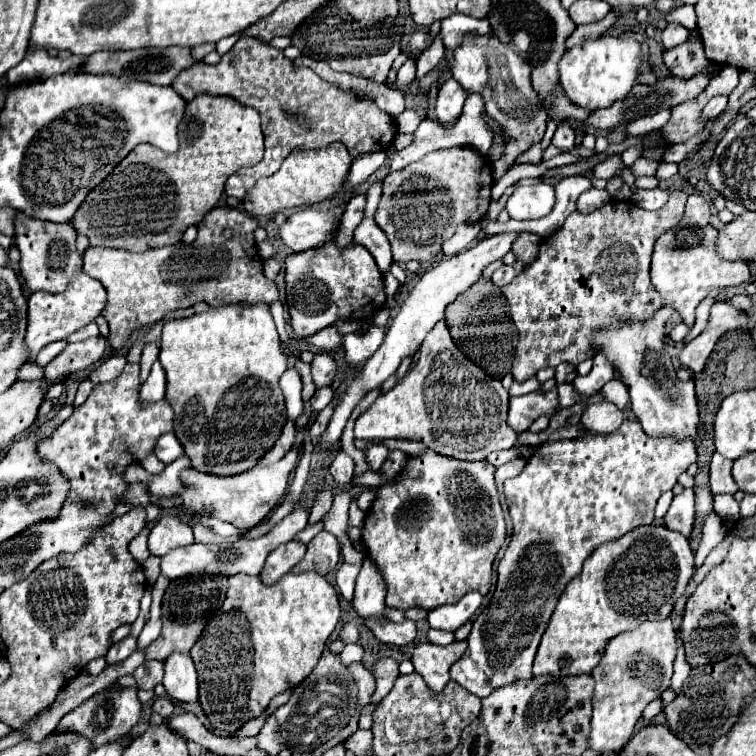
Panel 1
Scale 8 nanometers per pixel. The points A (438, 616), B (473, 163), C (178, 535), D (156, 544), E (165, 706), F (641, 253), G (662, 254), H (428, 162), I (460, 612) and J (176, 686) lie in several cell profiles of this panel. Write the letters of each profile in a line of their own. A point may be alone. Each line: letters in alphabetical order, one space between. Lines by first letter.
A I
B H
C D
E
F
G
J

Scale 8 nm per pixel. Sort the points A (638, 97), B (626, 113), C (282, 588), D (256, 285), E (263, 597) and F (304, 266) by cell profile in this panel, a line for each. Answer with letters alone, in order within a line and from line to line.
A B
C E
D
F

